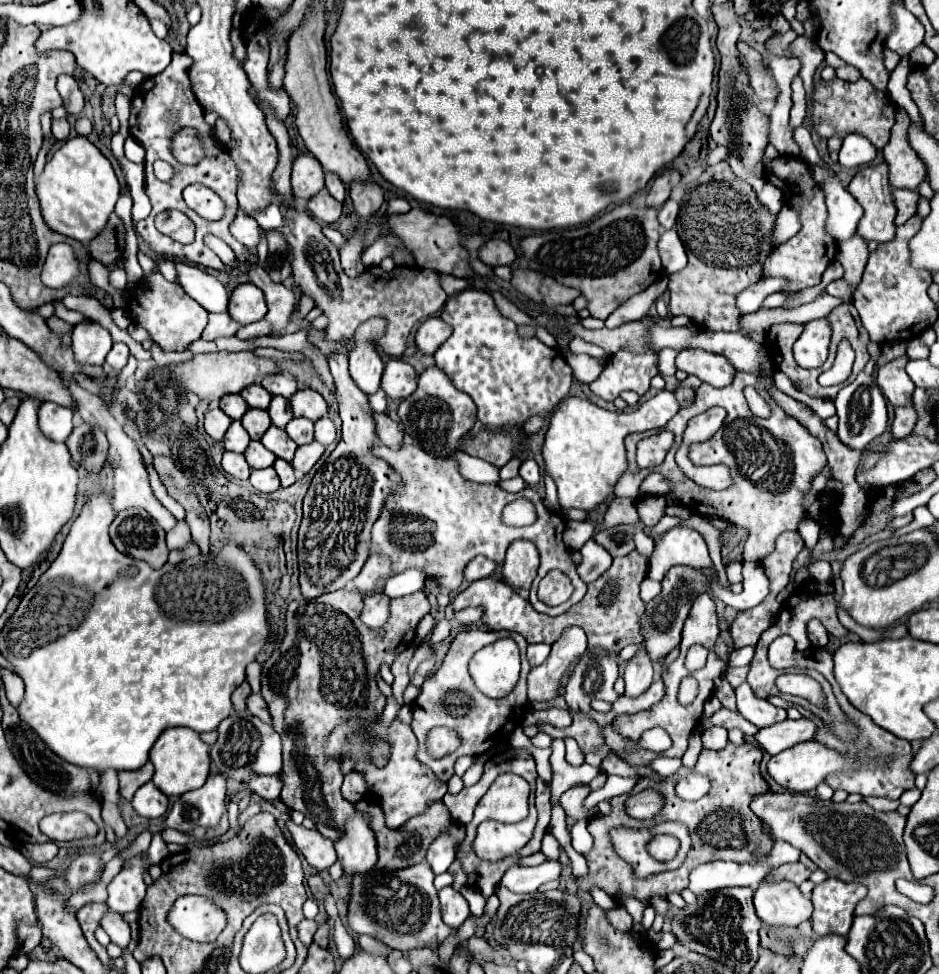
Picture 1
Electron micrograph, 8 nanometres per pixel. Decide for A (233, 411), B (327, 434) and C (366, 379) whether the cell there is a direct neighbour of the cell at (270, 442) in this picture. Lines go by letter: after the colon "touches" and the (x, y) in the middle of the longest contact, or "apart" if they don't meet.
A: apart
B: apart
C: apart

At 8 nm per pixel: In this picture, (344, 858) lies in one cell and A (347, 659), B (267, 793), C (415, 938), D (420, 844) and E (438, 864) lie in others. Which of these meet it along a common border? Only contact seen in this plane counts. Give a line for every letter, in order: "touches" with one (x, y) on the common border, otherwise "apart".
A: touches (344, 827)
B: apart
C: touches (363, 875)
D: touches (372, 832)
E: apart

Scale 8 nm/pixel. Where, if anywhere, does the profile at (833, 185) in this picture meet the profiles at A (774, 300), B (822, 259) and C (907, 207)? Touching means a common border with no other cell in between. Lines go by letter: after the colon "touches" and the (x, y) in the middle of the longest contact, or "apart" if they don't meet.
A: apart
B: touches (826, 215)
C: apart

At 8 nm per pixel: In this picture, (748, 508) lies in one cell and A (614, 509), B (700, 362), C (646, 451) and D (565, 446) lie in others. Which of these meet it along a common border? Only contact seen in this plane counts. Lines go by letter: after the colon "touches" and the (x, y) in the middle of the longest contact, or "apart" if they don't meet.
A: touches (624, 496)
B: touches (721, 387)
C: touches (665, 454)
D: touches (625, 455)

